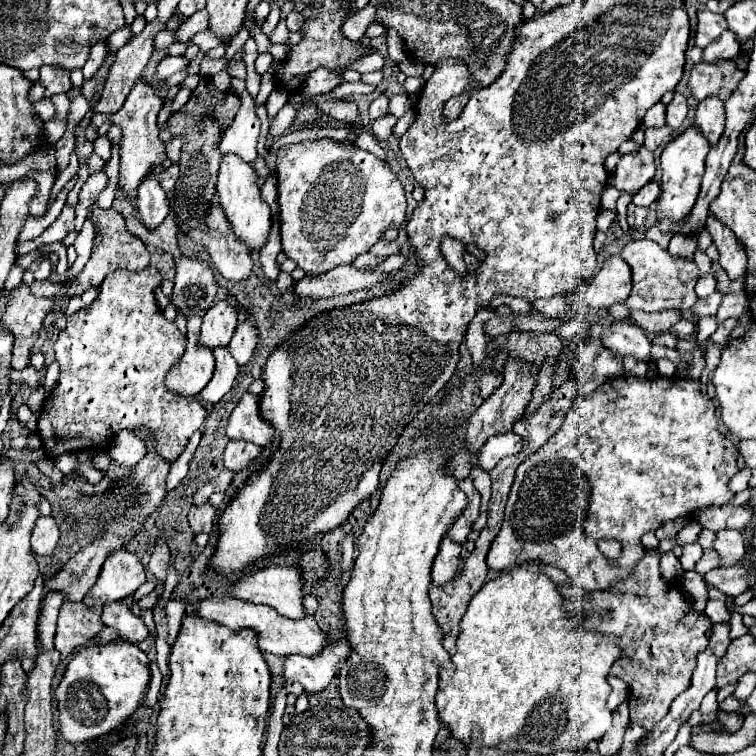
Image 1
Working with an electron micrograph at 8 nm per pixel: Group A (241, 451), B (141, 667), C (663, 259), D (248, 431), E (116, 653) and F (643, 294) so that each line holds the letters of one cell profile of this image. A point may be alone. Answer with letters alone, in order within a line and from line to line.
A
B E
C F
D

